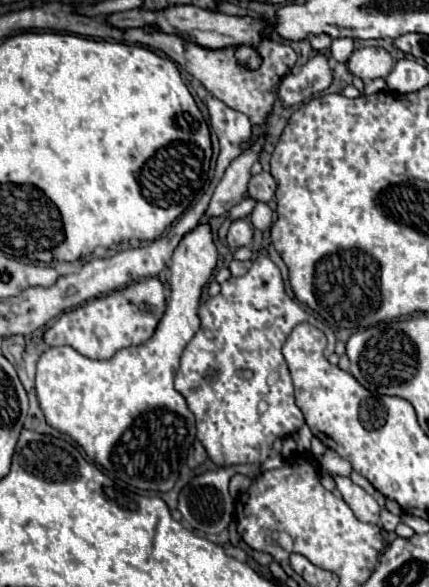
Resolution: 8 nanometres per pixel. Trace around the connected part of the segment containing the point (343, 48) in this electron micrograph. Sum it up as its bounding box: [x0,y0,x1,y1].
[331,37,353,63]

